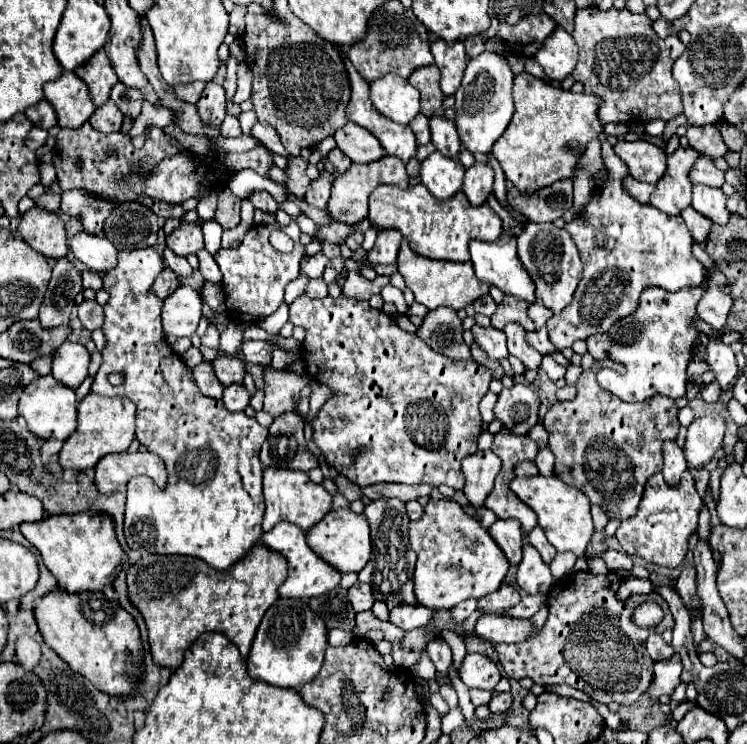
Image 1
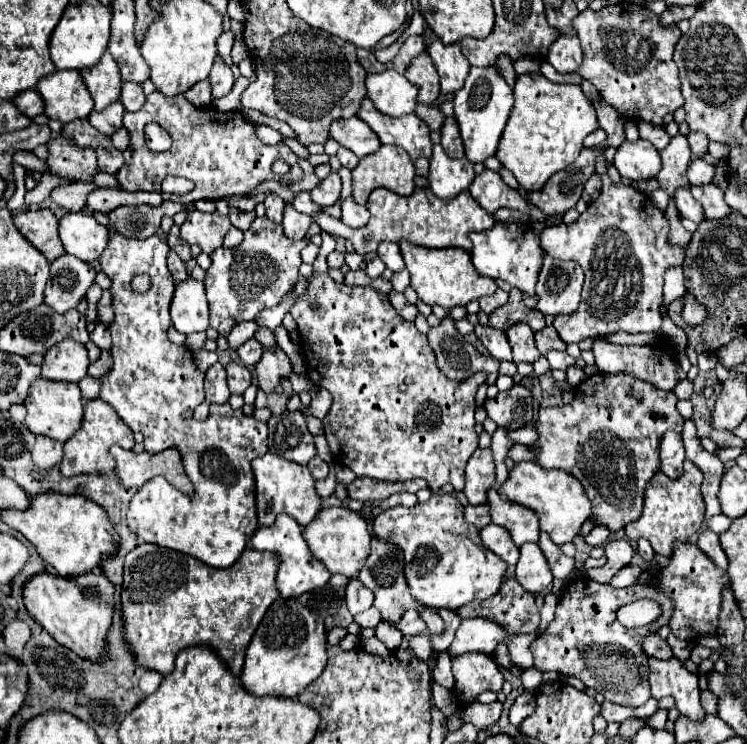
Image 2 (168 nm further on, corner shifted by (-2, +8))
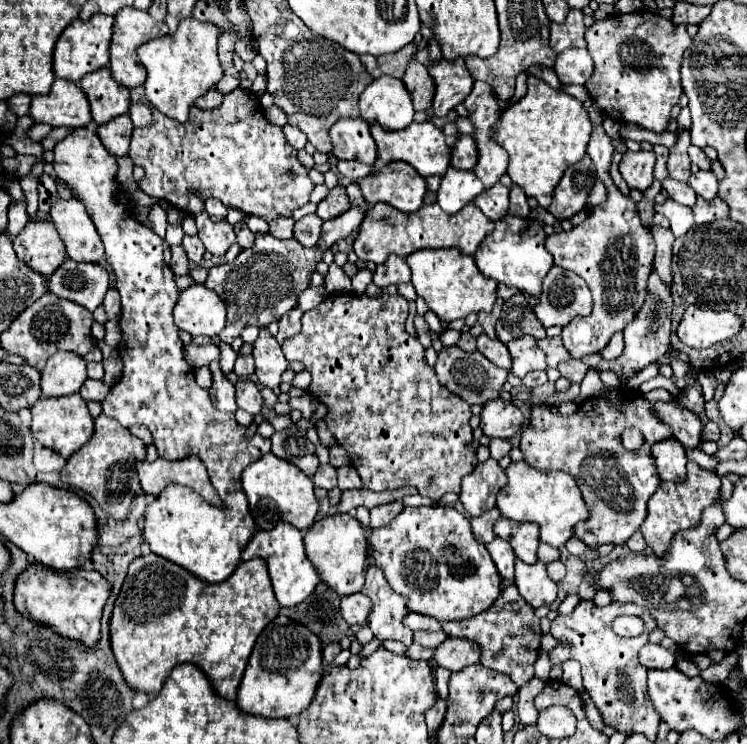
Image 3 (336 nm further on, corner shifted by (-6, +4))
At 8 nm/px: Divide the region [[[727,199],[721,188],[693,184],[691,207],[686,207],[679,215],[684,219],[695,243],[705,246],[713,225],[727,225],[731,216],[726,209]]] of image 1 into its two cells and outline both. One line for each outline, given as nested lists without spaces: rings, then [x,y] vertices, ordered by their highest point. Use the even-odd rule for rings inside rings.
[[[693,184],[691,207],[716,225],[727,225],[730,220],[731,213],[726,209],[727,199],[728,197],[724,195],[721,188]]]
[[[686,207],[679,215],[684,219],[695,243],[705,246],[715,223],[713,223],[712,220],[709,220],[708,217],[702,215],[702,213],[696,212],[696,209],[692,207]]]

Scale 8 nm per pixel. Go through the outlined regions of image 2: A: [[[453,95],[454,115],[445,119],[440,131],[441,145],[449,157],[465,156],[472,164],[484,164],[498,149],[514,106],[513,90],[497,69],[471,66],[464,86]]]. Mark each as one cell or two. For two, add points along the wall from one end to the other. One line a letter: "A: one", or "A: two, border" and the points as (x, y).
A: two, border (453, 115), (458, 125), (465, 155)

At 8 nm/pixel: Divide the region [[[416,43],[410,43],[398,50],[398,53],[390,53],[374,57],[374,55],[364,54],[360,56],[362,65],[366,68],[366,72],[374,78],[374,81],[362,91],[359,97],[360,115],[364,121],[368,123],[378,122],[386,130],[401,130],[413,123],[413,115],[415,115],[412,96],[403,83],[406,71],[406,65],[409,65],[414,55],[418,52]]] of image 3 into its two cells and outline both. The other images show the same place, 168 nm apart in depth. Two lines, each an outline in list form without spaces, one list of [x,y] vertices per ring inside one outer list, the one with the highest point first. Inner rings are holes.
[[[410,43],[398,50],[398,53],[390,53],[374,57],[374,55],[364,54],[360,56],[362,65],[366,68],[366,72],[370,73],[373,78],[381,77],[381,75],[396,77],[401,79],[404,77],[406,65],[409,65],[414,55],[418,52],[416,43]]]
[[[381,75],[362,91],[360,115],[368,123],[378,122],[386,130],[401,130],[413,123],[412,96],[396,77]]]

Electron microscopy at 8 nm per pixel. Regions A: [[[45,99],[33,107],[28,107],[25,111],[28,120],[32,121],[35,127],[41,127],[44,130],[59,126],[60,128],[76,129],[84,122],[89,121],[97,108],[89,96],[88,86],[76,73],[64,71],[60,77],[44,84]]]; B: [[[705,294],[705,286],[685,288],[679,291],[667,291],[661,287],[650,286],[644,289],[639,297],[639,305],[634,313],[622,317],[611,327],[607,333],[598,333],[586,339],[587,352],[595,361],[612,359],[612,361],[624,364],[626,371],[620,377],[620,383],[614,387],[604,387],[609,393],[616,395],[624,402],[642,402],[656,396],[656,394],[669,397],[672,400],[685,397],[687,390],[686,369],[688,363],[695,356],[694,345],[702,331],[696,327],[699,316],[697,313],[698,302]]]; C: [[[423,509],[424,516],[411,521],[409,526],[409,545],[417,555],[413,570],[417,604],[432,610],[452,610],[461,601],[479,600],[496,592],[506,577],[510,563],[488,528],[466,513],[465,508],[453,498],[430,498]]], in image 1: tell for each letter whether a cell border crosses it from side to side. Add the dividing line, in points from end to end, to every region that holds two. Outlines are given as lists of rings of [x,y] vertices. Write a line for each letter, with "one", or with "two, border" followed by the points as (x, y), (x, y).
A: two, border (45, 99), (55, 111), (58, 125)
B: one
C: one

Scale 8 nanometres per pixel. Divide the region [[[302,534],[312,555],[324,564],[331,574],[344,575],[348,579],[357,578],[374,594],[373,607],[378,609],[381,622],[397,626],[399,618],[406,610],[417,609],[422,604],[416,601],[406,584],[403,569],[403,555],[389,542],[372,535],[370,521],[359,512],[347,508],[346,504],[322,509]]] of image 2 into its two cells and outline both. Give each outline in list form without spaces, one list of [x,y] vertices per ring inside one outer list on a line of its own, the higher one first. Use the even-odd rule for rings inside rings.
[[[346,504],[328,509],[321,508],[312,522],[304,526],[302,534],[312,555],[322,562],[331,574],[340,573],[348,579],[357,578],[371,551],[370,521],[359,512],[347,508]]]
[[[373,535],[371,551],[363,569],[357,575],[357,579],[374,594],[373,607],[378,609],[381,615],[381,622],[390,624],[392,628],[397,626],[399,618],[403,617],[403,613],[406,613],[406,610],[417,609],[418,606],[422,605],[410,594],[410,589],[406,584],[401,551],[394,548],[394,545],[389,544],[389,542],[384,542],[383,539],[378,539],[378,537]]]

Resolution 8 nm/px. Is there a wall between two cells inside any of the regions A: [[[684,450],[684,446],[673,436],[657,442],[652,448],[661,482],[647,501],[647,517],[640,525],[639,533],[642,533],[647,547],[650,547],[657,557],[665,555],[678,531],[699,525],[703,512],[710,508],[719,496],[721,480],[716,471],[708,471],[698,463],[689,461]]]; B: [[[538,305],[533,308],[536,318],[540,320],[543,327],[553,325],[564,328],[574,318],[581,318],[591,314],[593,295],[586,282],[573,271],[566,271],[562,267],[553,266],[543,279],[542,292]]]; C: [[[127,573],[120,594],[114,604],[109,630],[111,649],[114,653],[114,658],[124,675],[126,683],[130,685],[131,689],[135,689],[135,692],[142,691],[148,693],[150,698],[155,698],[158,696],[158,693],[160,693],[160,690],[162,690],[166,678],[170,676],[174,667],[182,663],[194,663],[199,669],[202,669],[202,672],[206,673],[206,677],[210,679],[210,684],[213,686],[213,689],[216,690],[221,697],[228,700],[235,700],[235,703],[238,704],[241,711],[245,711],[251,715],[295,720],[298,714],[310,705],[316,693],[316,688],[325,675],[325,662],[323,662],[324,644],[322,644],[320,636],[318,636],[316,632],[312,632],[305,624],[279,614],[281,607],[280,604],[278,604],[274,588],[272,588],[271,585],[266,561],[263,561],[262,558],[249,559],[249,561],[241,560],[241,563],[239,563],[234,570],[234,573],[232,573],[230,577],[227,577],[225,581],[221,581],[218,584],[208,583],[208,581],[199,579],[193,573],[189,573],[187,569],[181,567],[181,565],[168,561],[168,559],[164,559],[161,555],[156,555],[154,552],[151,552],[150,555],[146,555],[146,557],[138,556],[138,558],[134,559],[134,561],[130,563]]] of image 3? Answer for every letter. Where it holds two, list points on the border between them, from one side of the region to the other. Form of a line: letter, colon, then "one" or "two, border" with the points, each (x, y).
A: two, border (688, 460), (684, 480), (680, 482), (661, 481)
B: one
C: two, border (278, 613), (255, 639), (237, 687), (235, 699)

